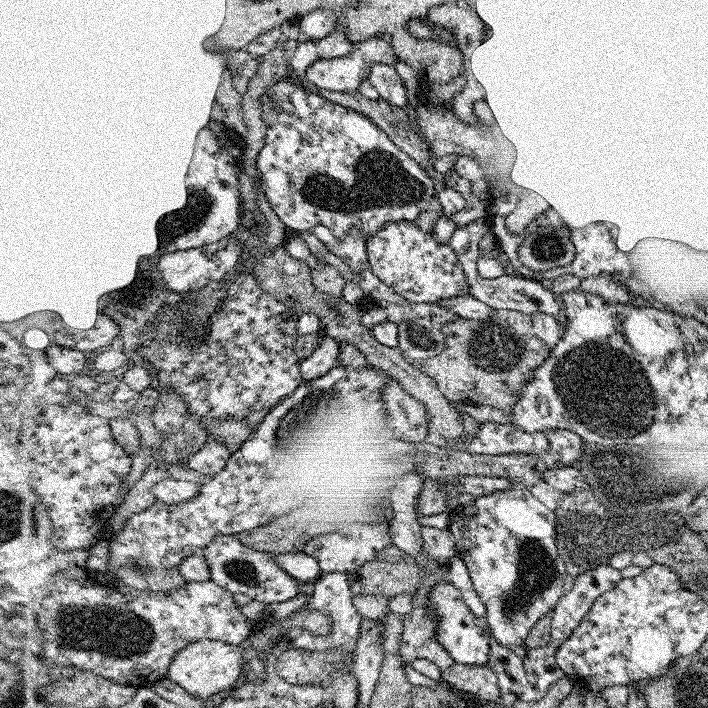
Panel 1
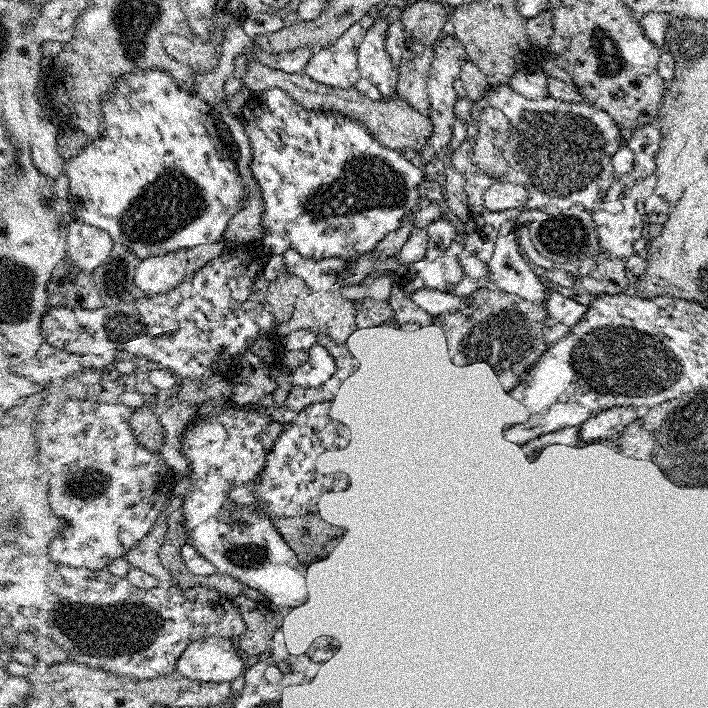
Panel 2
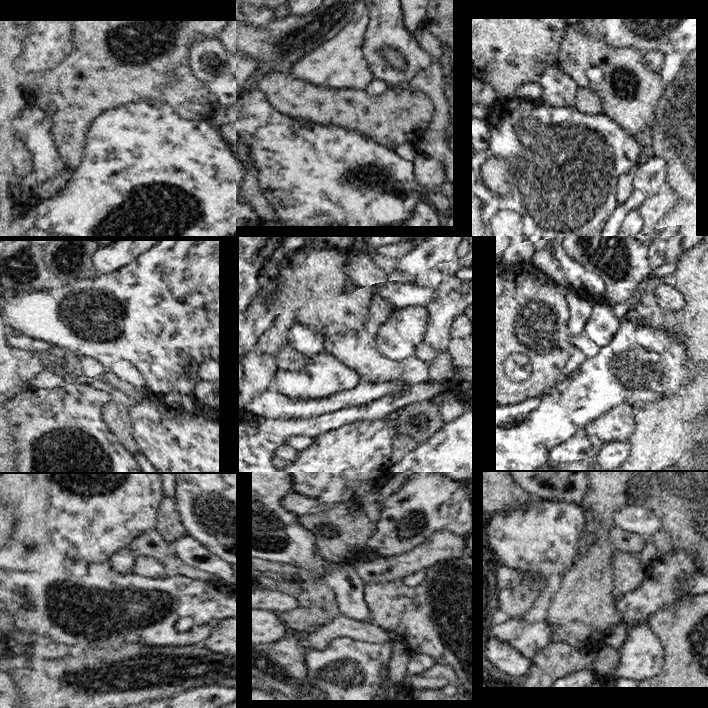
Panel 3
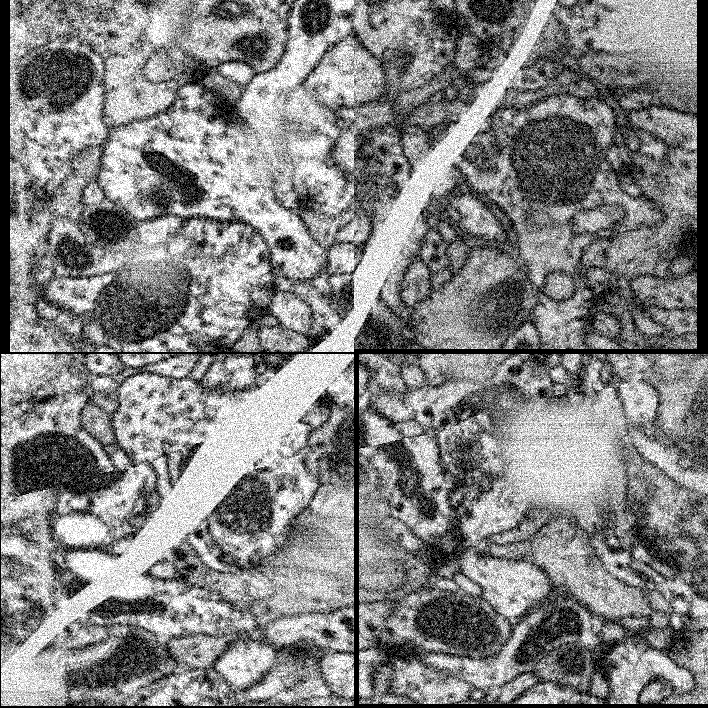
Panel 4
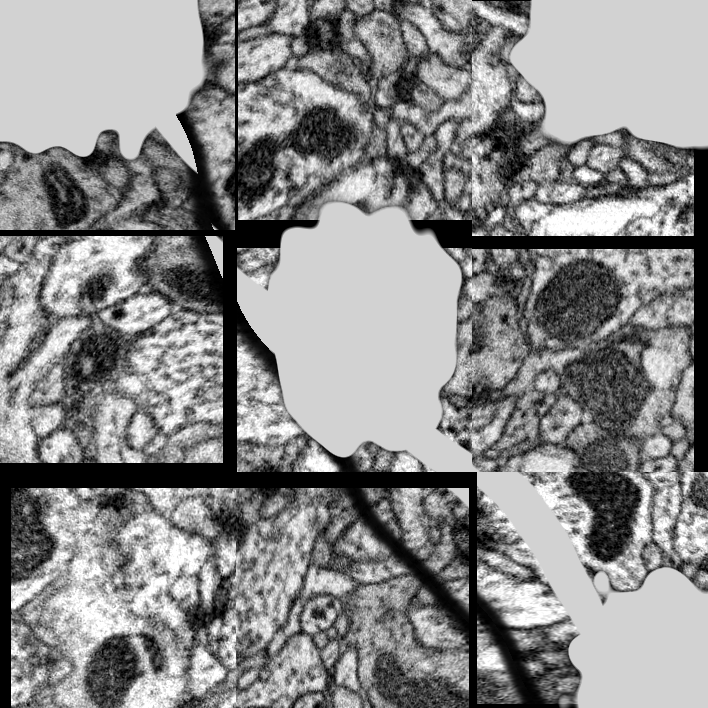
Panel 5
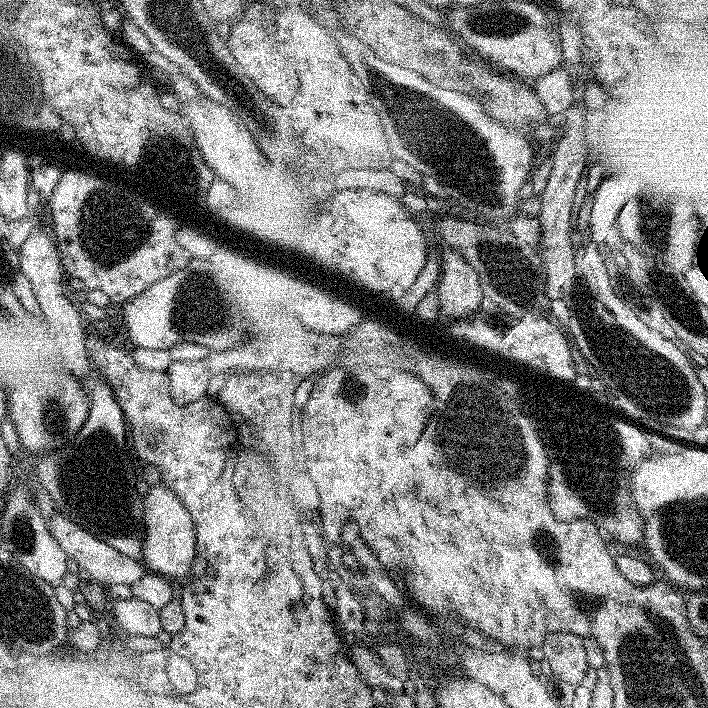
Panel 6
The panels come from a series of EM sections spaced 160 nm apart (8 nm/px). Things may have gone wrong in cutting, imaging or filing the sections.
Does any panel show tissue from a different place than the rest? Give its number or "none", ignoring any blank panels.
6

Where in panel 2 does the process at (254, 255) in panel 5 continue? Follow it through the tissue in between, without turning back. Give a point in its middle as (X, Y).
(322, 276)

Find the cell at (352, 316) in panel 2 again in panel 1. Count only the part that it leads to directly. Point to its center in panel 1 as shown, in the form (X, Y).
(330, 280)

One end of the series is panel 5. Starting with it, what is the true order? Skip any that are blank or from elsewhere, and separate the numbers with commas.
5, 1, 2, 3, 4

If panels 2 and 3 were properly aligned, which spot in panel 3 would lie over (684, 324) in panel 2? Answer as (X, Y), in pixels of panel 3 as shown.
(694, 335)

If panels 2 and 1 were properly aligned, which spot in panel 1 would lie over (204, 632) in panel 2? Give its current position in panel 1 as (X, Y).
(205, 635)

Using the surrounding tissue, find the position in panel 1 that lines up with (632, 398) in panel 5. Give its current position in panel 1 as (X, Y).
(629, 507)

